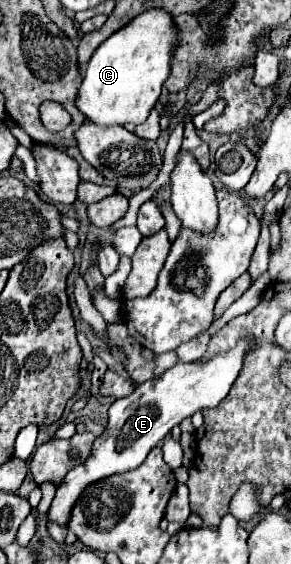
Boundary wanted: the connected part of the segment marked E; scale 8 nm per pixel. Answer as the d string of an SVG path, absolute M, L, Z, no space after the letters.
M244 339L234 349L220 353L208 363L176 363L164 375L138 385L138 389L134 389L132 395L116 399L108 409L108 425L104 433L96 437L90 457L84 463L70 469L70 473L66 473L66 477L58 485L56 497L48 509L48 521L68 527L74 505L92 483L100 481L102 477L110 477L138 467L140 463L144 463L150 449L156 447L172 431L174 425L178 425L186 417L192 417L200 409L216 407L228 395L234 379L238 377L242 369L242 357L248 349L250 341Z

